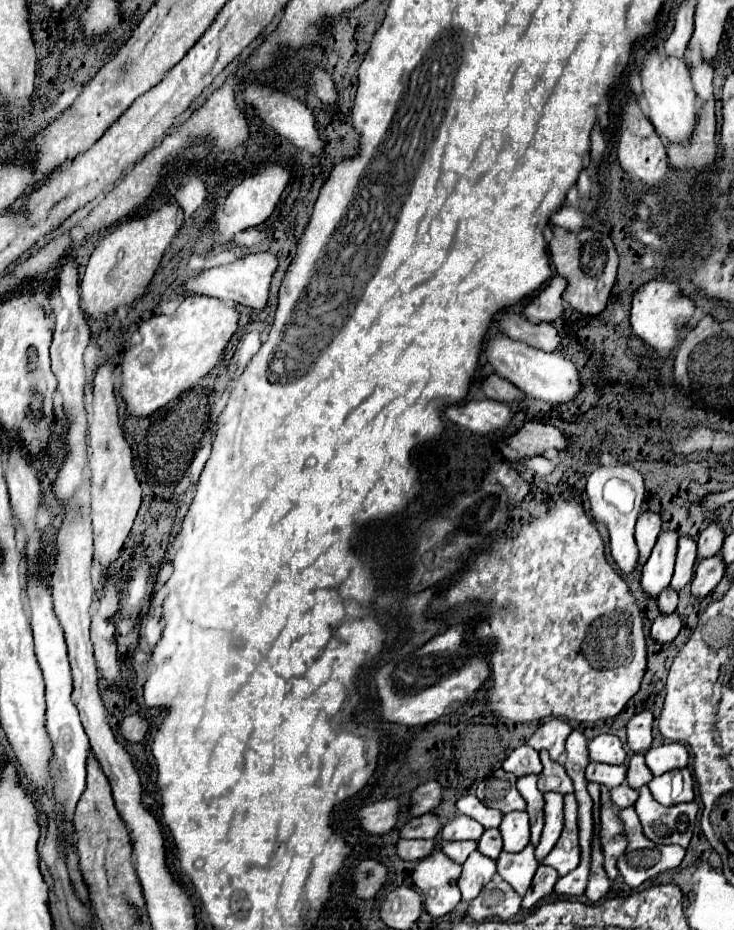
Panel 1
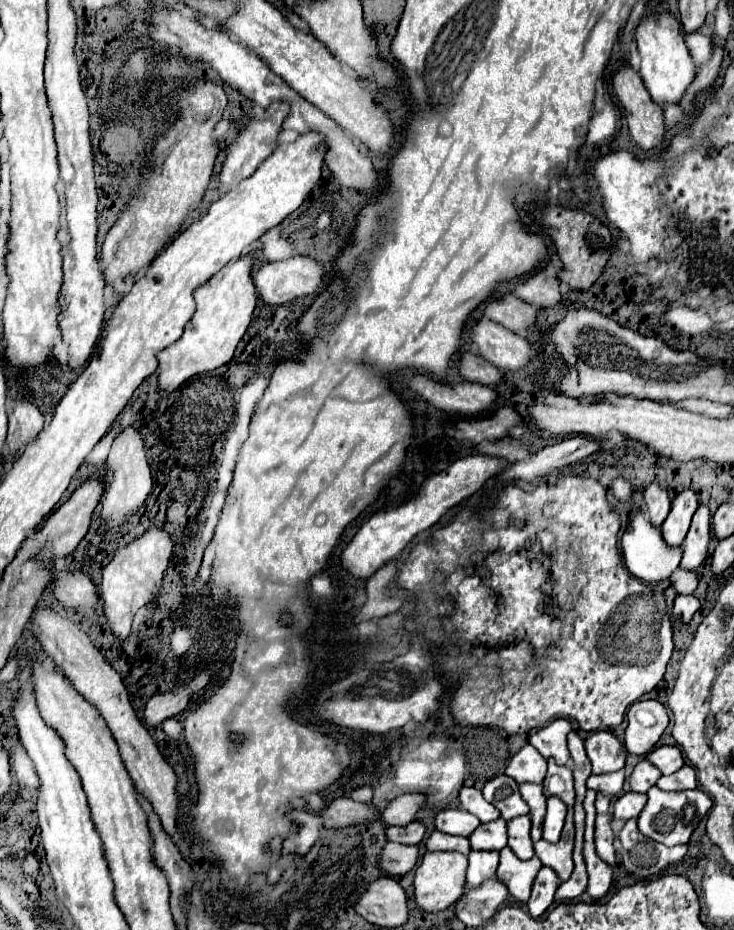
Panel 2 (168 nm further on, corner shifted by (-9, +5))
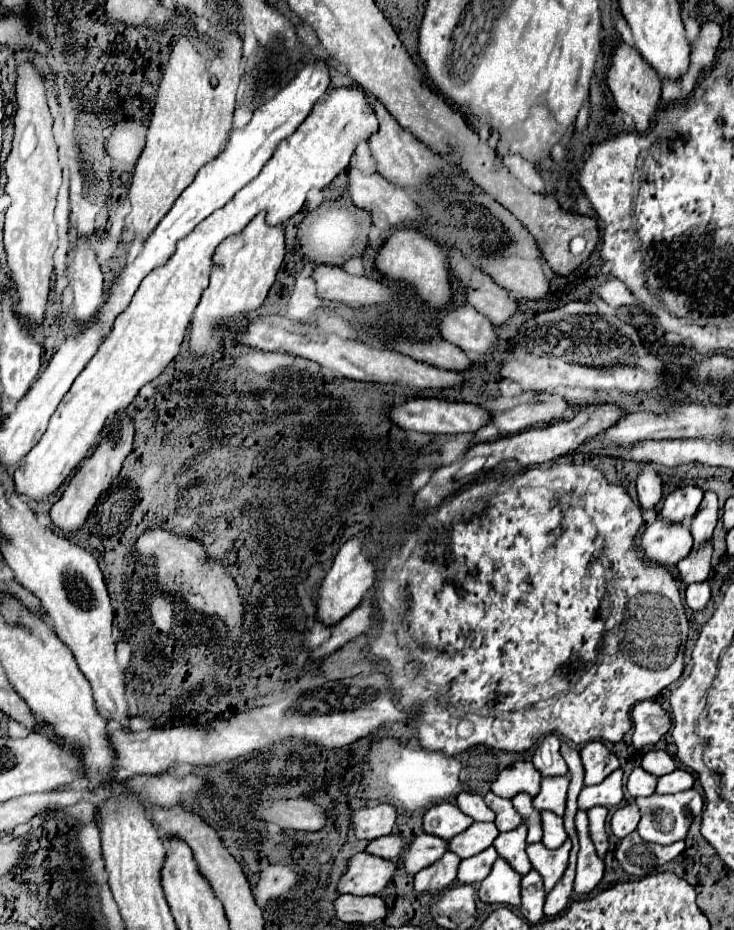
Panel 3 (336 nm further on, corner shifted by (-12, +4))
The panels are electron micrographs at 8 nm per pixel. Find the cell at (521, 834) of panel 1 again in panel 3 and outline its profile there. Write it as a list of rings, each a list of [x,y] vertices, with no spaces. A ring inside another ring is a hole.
[[[521,823],[519,827],[507,833],[501,833],[495,839],[493,847],[499,851],[499,857],[507,859],[509,865],[521,875],[527,875],[531,871],[531,861],[527,859],[527,853],[525,853],[525,847],[527,847],[527,825],[525,823]]]

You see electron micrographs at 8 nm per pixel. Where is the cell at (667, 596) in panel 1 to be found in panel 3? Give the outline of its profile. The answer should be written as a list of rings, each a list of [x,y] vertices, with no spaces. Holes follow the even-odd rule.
[[[709,543],[707,547],[701,547],[699,551],[691,553],[687,559],[679,561],[677,563],[677,571],[679,571],[679,579],[685,583],[685,585],[691,585],[691,583],[703,583],[707,581],[707,575],[711,571],[711,551],[713,551],[713,545]]]

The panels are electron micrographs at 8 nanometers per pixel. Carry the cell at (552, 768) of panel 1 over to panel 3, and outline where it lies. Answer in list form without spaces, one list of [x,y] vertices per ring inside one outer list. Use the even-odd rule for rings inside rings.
[[[543,777],[541,779],[541,791],[533,799],[533,807],[539,811],[553,811],[557,815],[565,813],[565,801],[567,801],[567,789],[569,789],[569,777]]]

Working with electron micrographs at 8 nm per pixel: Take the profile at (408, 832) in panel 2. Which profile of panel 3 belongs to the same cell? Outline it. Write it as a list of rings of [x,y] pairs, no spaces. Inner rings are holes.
[[[385,835],[385,837],[379,837],[375,841],[371,841],[367,845],[367,853],[373,853],[373,855],[379,855],[383,859],[397,859],[397,855],[401,855],[401,851],[407,847],[407,841],[401,837],[401,835]]]

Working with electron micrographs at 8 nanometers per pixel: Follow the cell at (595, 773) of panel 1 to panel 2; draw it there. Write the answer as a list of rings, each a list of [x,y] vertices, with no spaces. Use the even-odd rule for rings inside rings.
[[[624,770],[618,772],[608,772],[600,776],[590,776],[586,786],[594,792],[602,792],[606,796],[618,796],[622,786],[624,786]]]

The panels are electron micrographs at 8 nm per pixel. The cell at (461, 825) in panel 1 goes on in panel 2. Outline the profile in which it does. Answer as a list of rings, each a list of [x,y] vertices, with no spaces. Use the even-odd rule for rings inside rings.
[[[444,808],[436,814],[434,826],[436,830],[446,832],[446,834],[470,836],[480,826],[480,820],[462,808]]]

